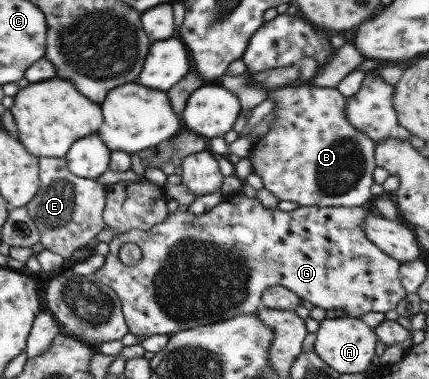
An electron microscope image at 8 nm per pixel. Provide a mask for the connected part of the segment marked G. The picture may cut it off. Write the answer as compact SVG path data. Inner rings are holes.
M235 190L230 195L222 196L222 200L218 202L210 210L202 214L192 214L189 211L174 211L158 225L154 225L150 230L140 231L130 229L128 232L123 232L114 236L113 240L108 243L108 254L106 254L104 262L99 269L96 269L92 277L98 283L105 284L110 287L116 294L121 306L125 323L127 324L128 333L137 336L138 342L143 338L152 335L171 335L175 332L180 332L182 329L194 328L228 320L230 317L240 314L253 314L261 308L261 294L266 288L274 285L280 285L290 289L290 292L299 296L300 300L308 300L313 306L323 308L329 314L335 314L337 311L342 311L346 316L359 318L362 314L368 312L388 312L394 310L396 305L404 298L405 290L399 281L399 266L400 262L388 257L384 252L380 251L368 238L365 237L361 224L365 216L372 212L366 212L366 209L360 206L343 207L342 205L334 205L333 207L296 207L288 212L280 211L276 207L269 209L263 207L260 201L255 197L247 198L242 194L242 190ZM126 243L132 243L138 246L142 251L142 256L138 263L127 266L118 259L119 248Z

